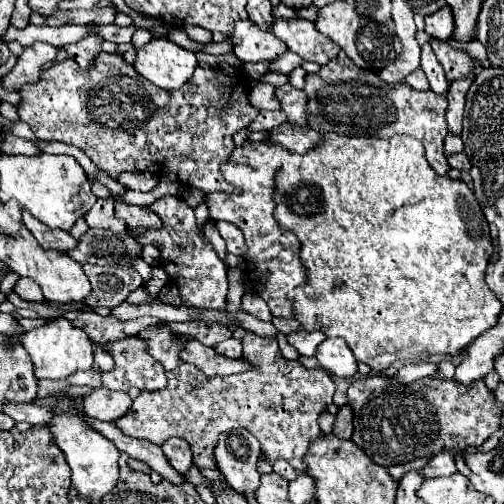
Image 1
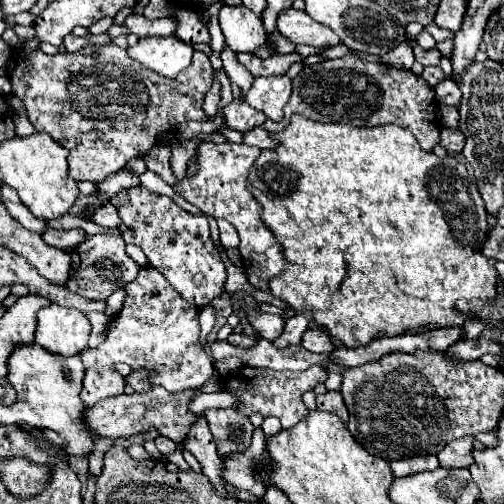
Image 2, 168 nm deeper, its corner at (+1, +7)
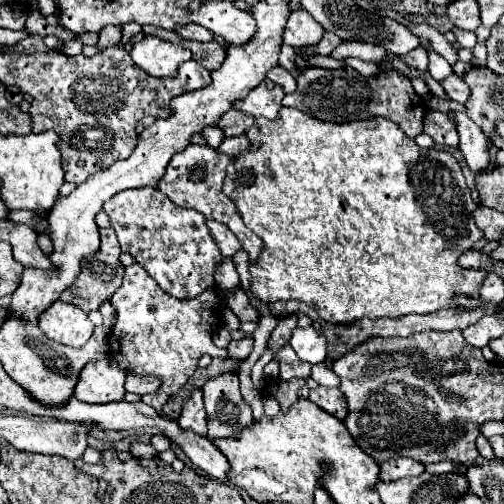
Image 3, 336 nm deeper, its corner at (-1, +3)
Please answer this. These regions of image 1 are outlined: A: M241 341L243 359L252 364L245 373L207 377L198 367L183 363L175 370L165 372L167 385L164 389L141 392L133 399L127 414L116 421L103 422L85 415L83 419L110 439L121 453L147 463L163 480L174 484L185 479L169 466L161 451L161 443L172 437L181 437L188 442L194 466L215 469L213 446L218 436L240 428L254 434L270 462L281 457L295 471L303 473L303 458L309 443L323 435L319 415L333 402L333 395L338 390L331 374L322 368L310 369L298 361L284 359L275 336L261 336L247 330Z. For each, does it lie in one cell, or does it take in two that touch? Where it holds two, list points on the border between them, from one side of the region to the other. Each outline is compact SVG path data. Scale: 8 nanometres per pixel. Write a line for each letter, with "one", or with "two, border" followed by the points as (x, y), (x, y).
A: two, border (112, 422), (125, 434), (154, 442), (160, 446)

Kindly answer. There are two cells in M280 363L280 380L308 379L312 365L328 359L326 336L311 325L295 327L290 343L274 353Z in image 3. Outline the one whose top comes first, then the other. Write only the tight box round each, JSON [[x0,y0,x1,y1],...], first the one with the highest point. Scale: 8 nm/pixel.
[[290,325,328,365],[274,343,312,380]]

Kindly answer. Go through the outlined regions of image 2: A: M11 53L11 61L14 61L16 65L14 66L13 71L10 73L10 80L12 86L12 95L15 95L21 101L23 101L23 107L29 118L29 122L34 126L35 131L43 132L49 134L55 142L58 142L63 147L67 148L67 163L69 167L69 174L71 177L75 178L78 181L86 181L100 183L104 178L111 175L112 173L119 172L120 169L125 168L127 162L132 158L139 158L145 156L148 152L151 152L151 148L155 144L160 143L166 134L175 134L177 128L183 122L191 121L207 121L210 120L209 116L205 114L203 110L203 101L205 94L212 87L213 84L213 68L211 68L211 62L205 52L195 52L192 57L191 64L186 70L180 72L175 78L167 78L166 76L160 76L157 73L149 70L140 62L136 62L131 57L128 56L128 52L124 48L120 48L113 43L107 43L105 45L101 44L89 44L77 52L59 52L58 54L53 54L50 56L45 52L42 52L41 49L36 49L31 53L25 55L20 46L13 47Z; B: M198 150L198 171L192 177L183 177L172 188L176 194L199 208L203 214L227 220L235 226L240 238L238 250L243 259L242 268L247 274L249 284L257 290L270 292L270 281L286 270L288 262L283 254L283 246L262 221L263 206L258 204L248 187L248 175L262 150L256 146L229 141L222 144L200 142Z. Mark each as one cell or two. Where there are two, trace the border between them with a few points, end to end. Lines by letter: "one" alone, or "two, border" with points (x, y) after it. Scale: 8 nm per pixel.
A: one
B: one

